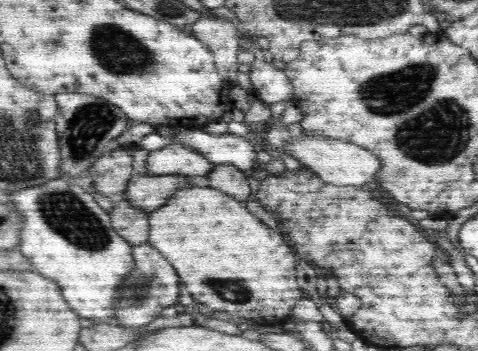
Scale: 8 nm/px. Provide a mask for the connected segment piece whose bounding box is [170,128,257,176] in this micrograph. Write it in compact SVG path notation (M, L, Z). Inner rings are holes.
M181 129L170 138L171 142L180 141L186 147L196 149L214 164L231 164L244 174L252 176L256 170L256 150L247 137L224 133L206 133L202 129Z

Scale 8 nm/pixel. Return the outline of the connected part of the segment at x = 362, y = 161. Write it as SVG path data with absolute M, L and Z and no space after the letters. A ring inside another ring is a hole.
M308 136L294 137L286 146L285 152L291 154L302 166L315 172L324 182L343 187L361 187L370 183L377 175L381 162L369 150L345 140L332 137Z

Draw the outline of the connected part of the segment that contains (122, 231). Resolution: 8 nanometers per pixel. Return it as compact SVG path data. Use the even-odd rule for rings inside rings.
M123 199L114 204L108 214L113 230L126 242L131 245L148 243L149 212L134 210Z

